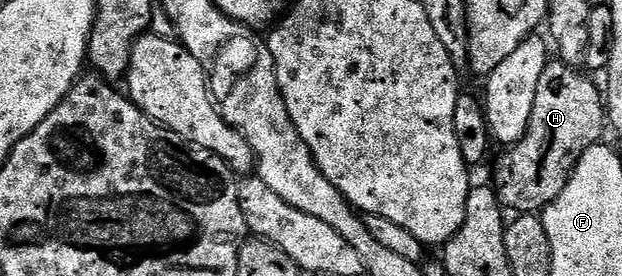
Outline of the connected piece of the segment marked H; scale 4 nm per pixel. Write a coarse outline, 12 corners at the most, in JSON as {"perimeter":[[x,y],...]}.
{"perimeter":[[561,60],[541,71],[523,138],[495,161],[504,210],[565,191],[605,129],[605,97]]}

